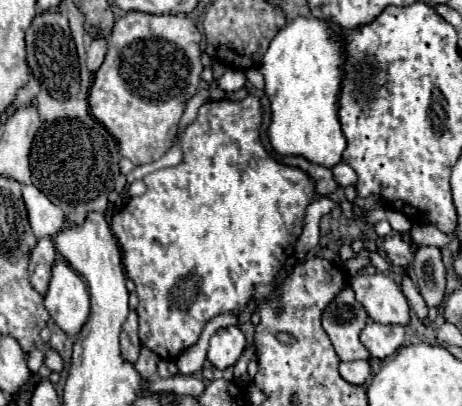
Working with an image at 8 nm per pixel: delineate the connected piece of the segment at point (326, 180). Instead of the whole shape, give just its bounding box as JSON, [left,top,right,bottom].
[278,156,338,196]

